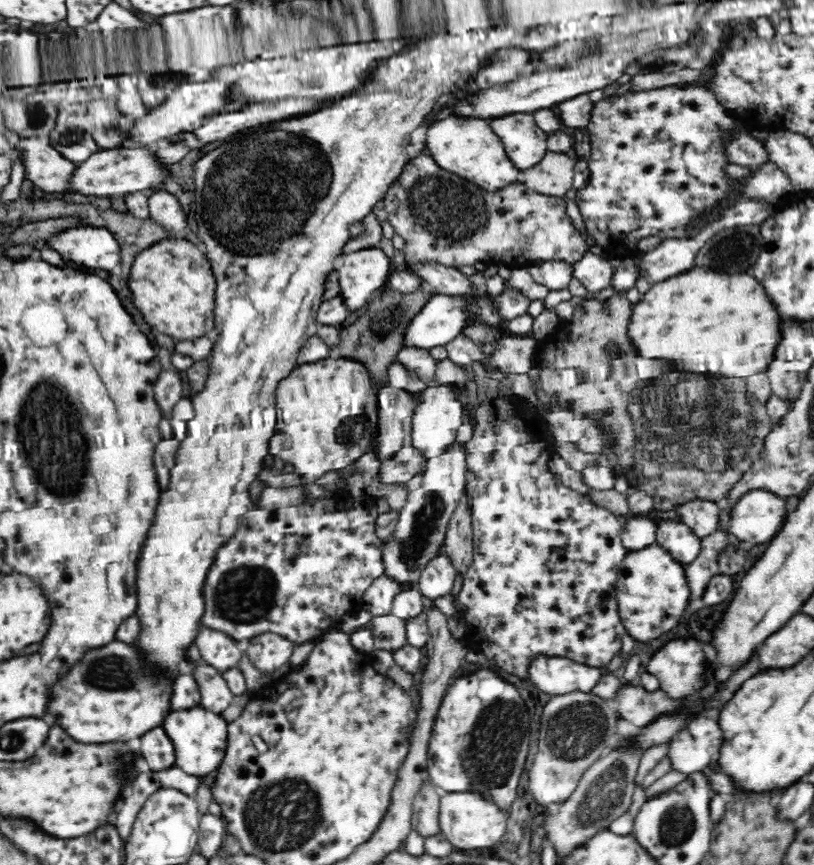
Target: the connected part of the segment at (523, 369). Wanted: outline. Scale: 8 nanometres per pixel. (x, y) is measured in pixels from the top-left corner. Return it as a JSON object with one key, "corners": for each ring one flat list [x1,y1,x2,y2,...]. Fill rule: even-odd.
{"corners":[[502,336,502,348,496,348,490,354,490,363,498,367,502,374,514,373,524,374,530,372,532,368,532,351,536,345,536,340,531,336]]}

